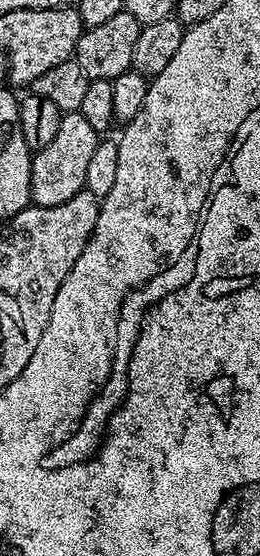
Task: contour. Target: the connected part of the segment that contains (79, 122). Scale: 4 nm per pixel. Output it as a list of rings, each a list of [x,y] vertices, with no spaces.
[[[79,110],[67,112],[60,122],[56,138],[48,146],[37,149],[32,156],[32,174],[30,175],[30,198],[37,207],[60,206],[68,198],[83,191],[86,186],[84,173],[88,170],[88,161],[96,151],[100,134],[92,130],[88,118]]]

